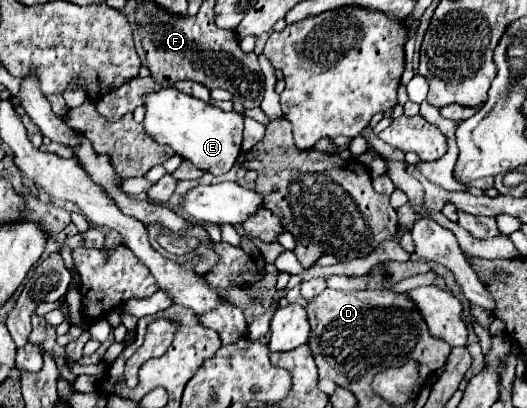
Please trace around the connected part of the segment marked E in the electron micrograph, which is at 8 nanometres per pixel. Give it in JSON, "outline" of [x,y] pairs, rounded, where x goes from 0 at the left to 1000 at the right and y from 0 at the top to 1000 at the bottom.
{"outline":[[[307,213],[292,228],[281,228],[269,238],[269,248],[277,267],[273,316],[285,326],[285,336],[292,336],[300,350],[323,355],[334,380],[361,390],[372,409],[406,429],[425,429],[440,414],[459,355],[463,282],[402,262],[330,213]]]}

